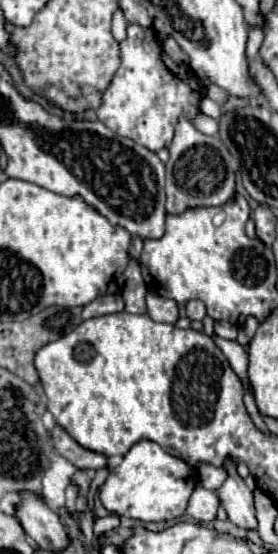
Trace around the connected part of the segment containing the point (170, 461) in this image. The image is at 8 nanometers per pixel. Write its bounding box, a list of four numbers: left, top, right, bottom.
[99,439,197,521]

